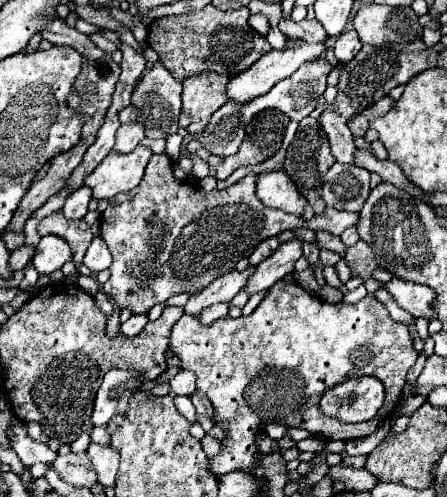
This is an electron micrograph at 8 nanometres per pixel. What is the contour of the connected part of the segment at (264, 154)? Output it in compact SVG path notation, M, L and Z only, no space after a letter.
M261 111L261 115L255 115L251 123L245 129L245 141L241 143L239 151L223 163L219 163L215 169L217 179L227 179L235 169L245 167L245 165L257 165L271 155L275 155L281 147L285 129L289 125L289 117L281 111Z

